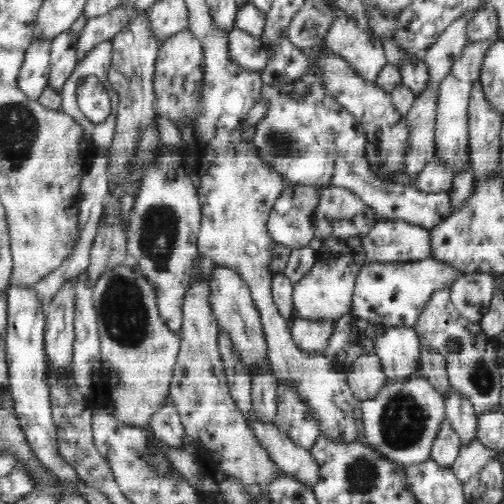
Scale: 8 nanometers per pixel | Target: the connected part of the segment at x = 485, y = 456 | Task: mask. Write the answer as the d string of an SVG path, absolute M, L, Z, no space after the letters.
M476 438L474 442L470 442L470 444L466 444L464 446L461 444L460 450L458 450L458 458L456 458L456 462L452 464L451 469L454 471L454 474L458 477L458 480L462 483L468 482L472 476L478 474L482 467L489 461L494 458L497 458L498 452L492 450L491 448L486 448L483 444L480 444L480 441Z

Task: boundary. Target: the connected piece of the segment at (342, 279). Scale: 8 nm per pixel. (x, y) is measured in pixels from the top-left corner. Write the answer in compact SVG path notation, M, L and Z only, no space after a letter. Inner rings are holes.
M331 237L322 239L322 242L323 250L316 253L310 272L306 272L302 280L298 280L293 286L293 310L298 319L338 320L341 316L350 313L356 278L366 259L362 240L360 237L355 237L340 241Z

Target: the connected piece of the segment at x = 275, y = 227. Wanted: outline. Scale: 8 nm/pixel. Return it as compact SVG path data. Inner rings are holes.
M286 187L276 200L267 222L270 237L292 250L308 247L318 237L314 222L319 188Z

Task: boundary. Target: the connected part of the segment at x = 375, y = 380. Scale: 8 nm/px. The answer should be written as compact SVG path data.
M366 352L354 360L347 373L347 382L358 400L372 400L387 384L387 376L374 352Z

